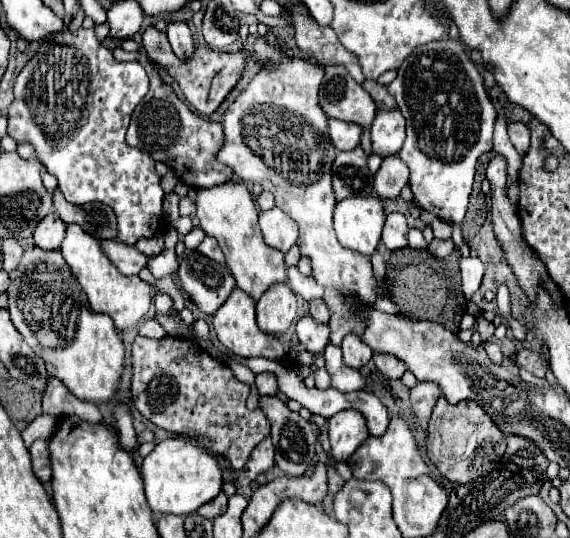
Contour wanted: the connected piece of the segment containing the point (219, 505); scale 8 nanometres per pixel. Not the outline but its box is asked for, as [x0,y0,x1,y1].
[198,491,228,519]

